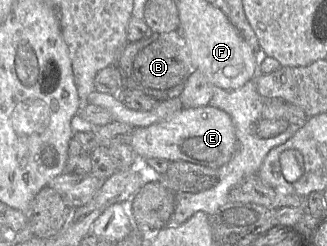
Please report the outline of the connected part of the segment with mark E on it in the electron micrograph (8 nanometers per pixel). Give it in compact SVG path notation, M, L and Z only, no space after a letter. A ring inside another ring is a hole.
M212 105L183 108L169 119L135 128L128 143L140 160L148 158L186 161L219 169L230 161L237 147L233 121L228 113Z

